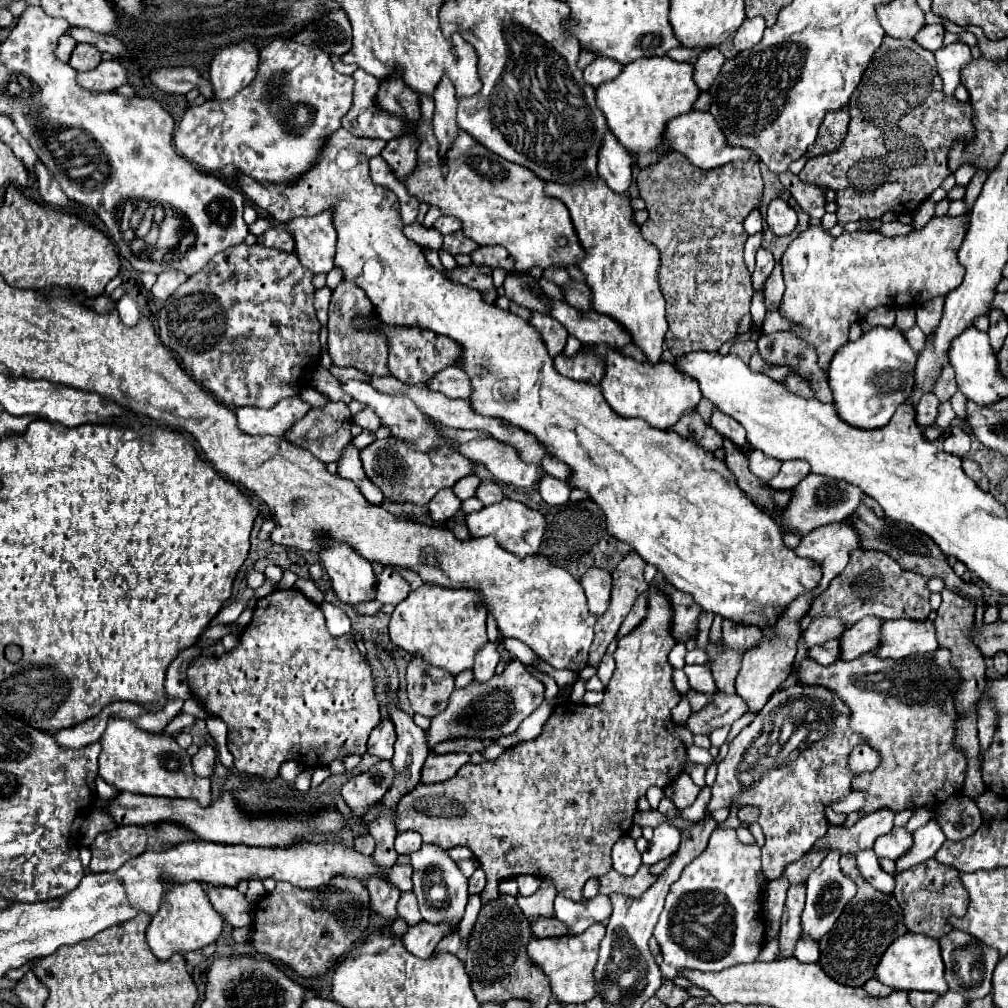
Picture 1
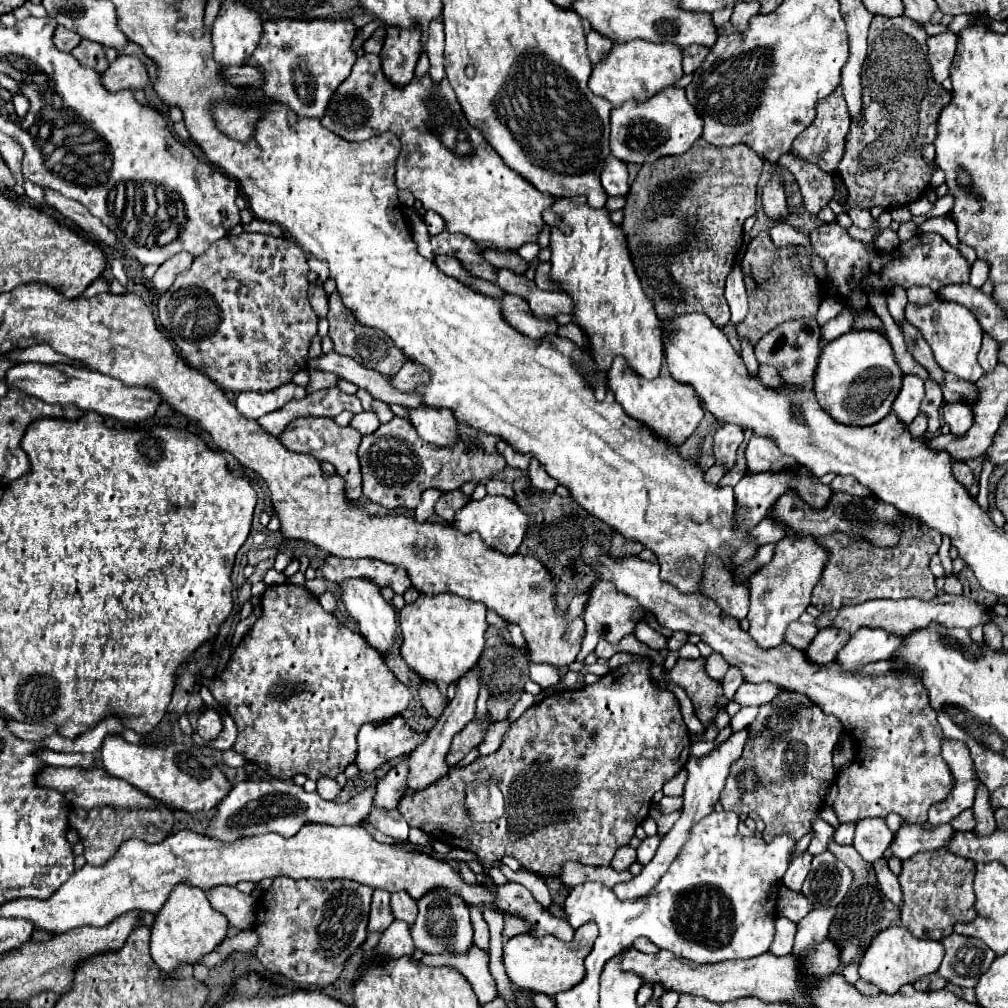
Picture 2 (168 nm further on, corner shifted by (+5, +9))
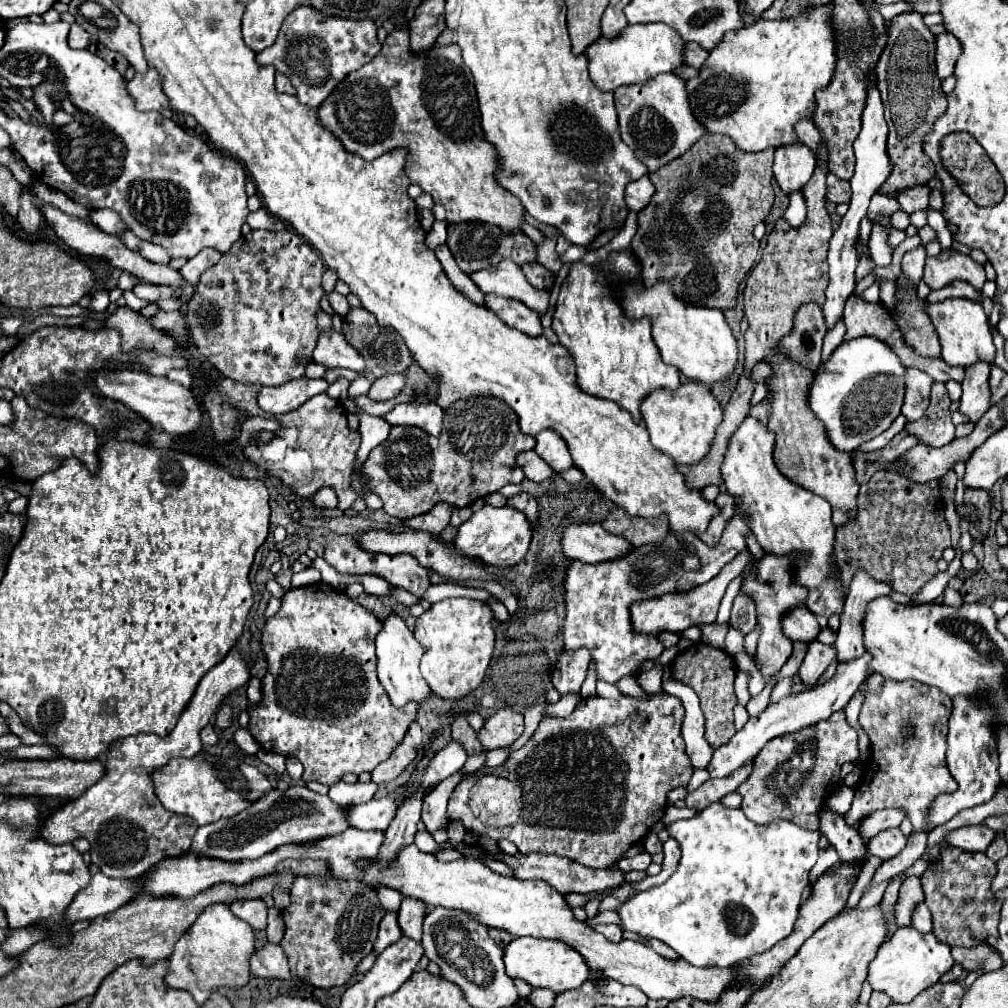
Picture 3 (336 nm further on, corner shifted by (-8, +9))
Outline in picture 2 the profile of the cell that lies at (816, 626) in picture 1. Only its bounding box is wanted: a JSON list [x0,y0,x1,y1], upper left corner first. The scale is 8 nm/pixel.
[834,595,994,635]

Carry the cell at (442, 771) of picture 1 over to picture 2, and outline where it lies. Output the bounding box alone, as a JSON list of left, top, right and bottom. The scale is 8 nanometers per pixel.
[446,717,490,767]

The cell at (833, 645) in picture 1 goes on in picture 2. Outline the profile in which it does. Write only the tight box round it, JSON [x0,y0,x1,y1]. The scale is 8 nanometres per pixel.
[786,623,818,651]

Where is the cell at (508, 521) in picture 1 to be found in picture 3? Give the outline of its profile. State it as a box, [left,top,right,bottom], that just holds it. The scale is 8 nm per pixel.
[455,505,531,567]

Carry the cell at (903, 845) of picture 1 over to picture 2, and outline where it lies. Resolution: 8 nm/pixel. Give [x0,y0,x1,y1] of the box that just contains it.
[888,823,954,859]

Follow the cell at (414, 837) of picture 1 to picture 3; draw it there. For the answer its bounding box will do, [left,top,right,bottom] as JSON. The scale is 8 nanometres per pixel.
[345,797,397,831]

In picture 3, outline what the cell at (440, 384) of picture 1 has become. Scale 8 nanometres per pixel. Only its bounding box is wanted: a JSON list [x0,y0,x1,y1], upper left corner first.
[367,375,405,401]

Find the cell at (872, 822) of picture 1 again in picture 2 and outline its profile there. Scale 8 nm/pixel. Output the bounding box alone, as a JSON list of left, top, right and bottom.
[854,819,892,863]

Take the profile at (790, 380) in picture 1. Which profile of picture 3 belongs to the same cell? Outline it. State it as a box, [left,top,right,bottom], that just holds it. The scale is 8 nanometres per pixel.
[749,361,771,383]

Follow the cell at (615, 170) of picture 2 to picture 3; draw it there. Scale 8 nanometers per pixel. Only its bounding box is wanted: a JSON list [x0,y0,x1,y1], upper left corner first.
[625,175,655,213]

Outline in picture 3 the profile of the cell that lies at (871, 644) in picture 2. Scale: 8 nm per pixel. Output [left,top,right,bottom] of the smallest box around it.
[707,653,869,777]

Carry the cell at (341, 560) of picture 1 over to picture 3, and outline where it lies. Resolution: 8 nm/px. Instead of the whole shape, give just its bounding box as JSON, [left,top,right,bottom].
[375,613,431,707]

